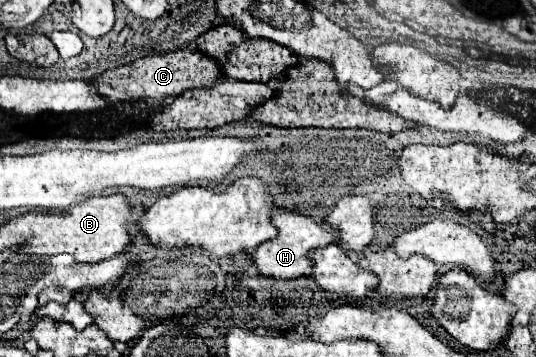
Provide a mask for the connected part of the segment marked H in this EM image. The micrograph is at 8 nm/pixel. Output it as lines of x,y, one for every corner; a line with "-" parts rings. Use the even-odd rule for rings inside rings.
286,209
272,211
272,225
276,225
278,235
252,251
252,261
258,267
258,273
264,277
274,277
274,279
310,277
312,261
308,261
308,253
316,247
326,247
330,243
336,243
336,233
332,233
332,229
324,229
324,225
314,223
310,217

